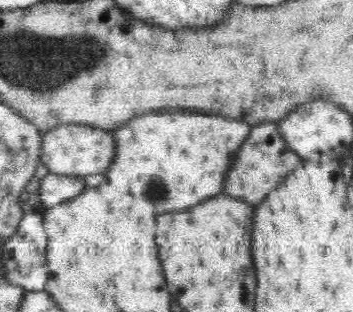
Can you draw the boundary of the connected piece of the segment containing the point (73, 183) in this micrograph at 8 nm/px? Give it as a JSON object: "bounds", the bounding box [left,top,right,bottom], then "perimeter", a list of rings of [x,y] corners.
{"bounds":[40,174,87,209],"perimeter":[[[49,174],[40,182],[41,205],[47,209],[78,196],[87,186],[81,177]]]}

